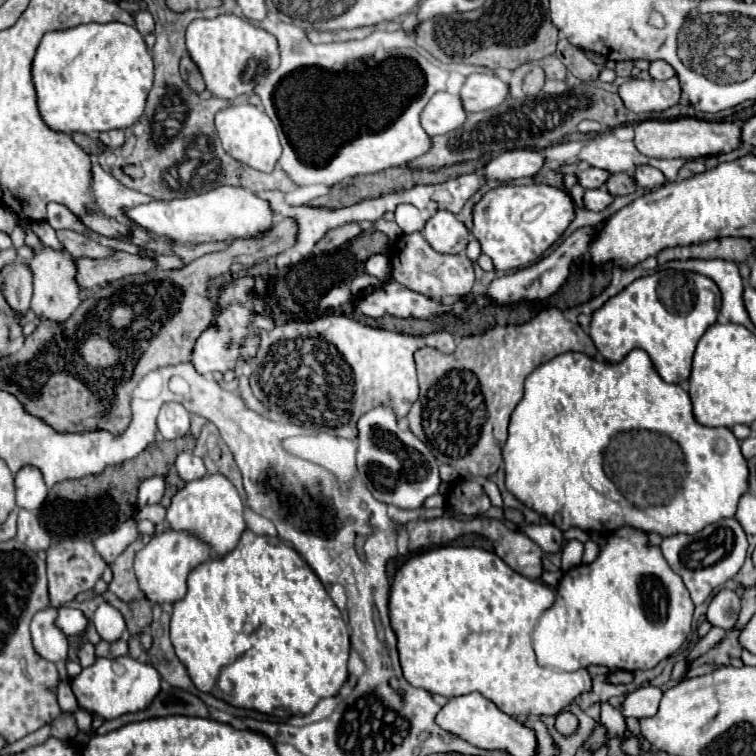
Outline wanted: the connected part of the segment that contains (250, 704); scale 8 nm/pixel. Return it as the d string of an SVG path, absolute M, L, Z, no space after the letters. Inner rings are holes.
M244 531L238 545L222 559L210 559L202 565L198 565L190 575L188 575L188 593L184 599L176 601L172 611L172 621L170 621L170 639L174 645L174 651L178 655L178 659L186 665L188 675L192 679L192 683L204 691L204 693L212 693L218 699L224 699L226 703L234 705L234 707L246 707L246 709L256 709L260 713L266 715L274 715L280 719L290 719L292 715L308 715L312 713L312 709L316 707L316 703L324 697L334 697L340 687L346 683L348 679L348 653L350 653L350 637L348 637L348 627L346 621L342 619L340 609L334 605L332 597L328 595L328 591L324 589L322 581L318 581L318 575L310 569L310 565L306 565L306 561L302 559L302 555L298 555L292 547L284 545L284 541L280 541L278 537L268 537L268 535L256 535L252 531Z

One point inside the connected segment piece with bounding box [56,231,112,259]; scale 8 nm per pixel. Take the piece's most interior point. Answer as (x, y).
(77, 245)

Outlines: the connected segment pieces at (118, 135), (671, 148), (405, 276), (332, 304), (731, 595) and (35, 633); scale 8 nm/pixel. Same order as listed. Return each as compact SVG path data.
M112 129L112 131L104 131L100 133L100 141L106 145L106 147L120 147L124 143L124 131L122 129Z
M674 119L674 121L640 121L634 125L636 149L646 157L658 157L658 159L698 159L708 155L720 155L728 153L742 145L740 141L740 125L726 123L726 121L700 121L700 119Z
M410 233L402 235L390 253L390 265L392 265L392 279L402 283L404 287L418 291L432 299L444 299L444 297L466 297L472 291L474 285L474 269L466 253L458 255L444 255L436 253L428 241L422 237L422 233Z
M337 286L328 291L320 300L320 307L323 310L337 309L352 299L352 294Z
M720 589L708 605L708 621L722 629L734 627L740 611L740 597L730 589Z
M50 607L42 609L34 615L30 631L36 653L52 663L58 663L66 661L68 657L68 641L64 633L54 625L54 619L56 619L56 609Z

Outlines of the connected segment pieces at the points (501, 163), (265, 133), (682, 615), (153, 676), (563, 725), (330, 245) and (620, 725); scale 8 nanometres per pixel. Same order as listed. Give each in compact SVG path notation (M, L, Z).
M536 149L504 151L486 165L486 175L498 181L514 181L520 177L534 177L546 165L546 157Z
M236 103L236 105L226 107L224 111L216 115L216 131L222 141L222 147L236 161L252 169L264 171L264 173L270 173L276 167L280 151L282 151L280 141L278 141L278 131L274 123L270 121L270 117L264 111L260 111L258 107L250 103Z
M622 527L608 537L608 543L600 549L600 555L590 565L578 565L564 573L556 601L540 617L532 643L540 665L558 667L562 671L578 671L588 665L604 665L610 671L638 671L652 669L662 659L680 649L690 633L694 603L680 575L676 575L658 547L648 547L644 531Z
M130 655L118 659L98 657L92 667L82 669L82 673L72 681L72 691L78 697L82 709L94 711L104 719L116 719L124 713L146 709L160 693L160 683L162 683L160 673L152 665L138 663Z
M560 713L556 717L556 729L564 735L570 735L576 729L576 725L578 725L578 719L572 713Z
M346 223L342 227L328 231L326 237L318 243L318 249L320 251L334 251L334 249L342 247L344 243L350 243L352 239L356 239L360 233L362 233L362 227L358 223Z
M602 703L602 713L600 713L600 723L606 727L606 735L608 739L614 737L622 737L626 733L626 719L622 717L620 709L614 709L608 703Z

